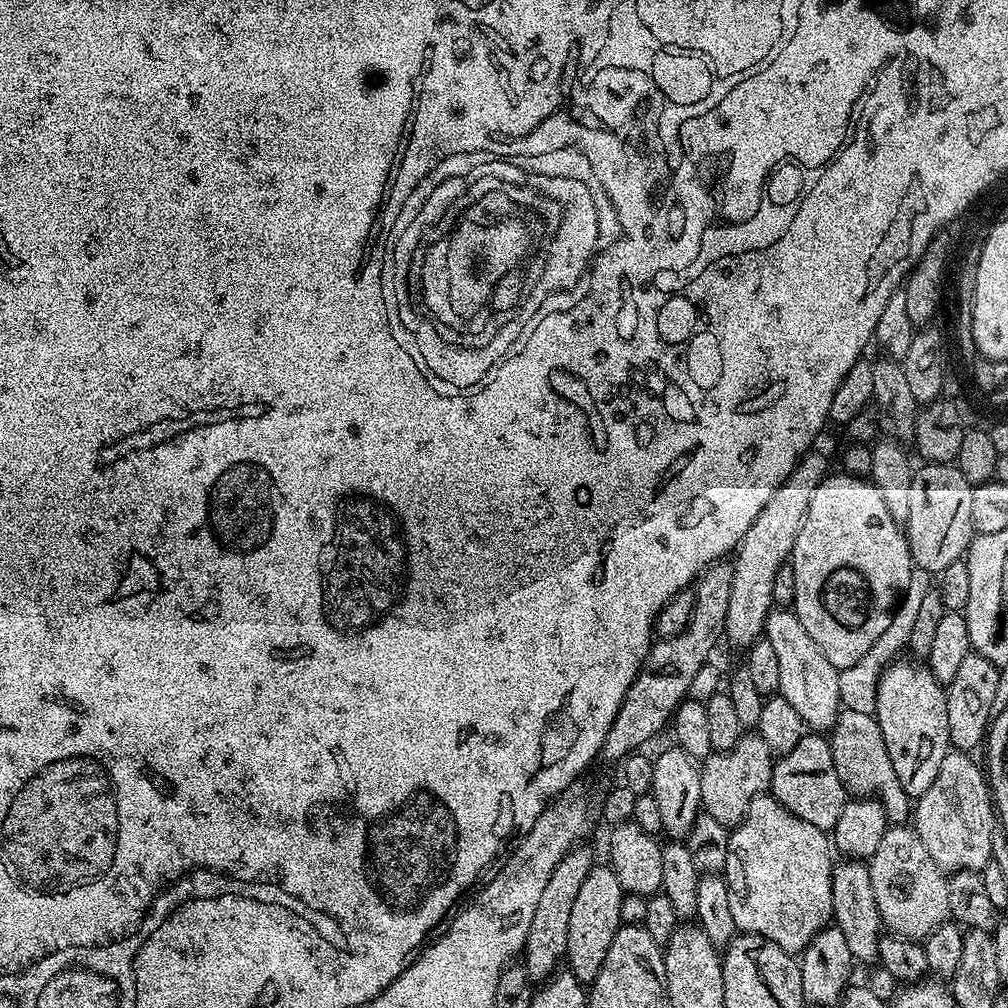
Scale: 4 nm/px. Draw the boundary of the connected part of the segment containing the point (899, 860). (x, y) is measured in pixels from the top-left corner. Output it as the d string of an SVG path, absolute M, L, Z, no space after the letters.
M890 826L886 834L882 834L882 843L878 850L867 861L870 880L874 885L874 898L878 901L878 910L883 927L889 933L907 936L909 940L923 941L934 929L945 923L950 916L950 890L948 876L939 864L934 862L930 851L919 833L912 826Z

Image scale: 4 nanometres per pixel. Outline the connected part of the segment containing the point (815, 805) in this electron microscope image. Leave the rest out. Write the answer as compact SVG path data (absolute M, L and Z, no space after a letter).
M820 734L804 735L790 754L773 763L770 794L782 802L790 814L802 818L802 822L810 822L810 826L825 830L831 830L838 818L842 818L842 810L850 799L842 786L842 778L838 778L838 770L834 770L832 745Z

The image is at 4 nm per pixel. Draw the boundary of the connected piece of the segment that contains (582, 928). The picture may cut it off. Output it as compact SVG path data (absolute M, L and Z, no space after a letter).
M593 866L590 874L586 874L586 882L578 890L578 899L570 906L570 934L568 935L568 950L566 953L567 971L578 978L582 985L591 985L602 969L606 952L610 948L615 932L622 925L622 902L625 890L618 882L614 870L610 866Z

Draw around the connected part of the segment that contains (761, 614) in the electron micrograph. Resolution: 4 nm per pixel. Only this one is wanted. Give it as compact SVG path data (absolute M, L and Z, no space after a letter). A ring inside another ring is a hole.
M809 451L796 463L786 482L770 496L770 502L762 506L762 514L754 518L754 526L746 530L734 553L734 582L730 588L730 610L726 610L724 634L727 643L741 650L751 648L764 636L764 624L774 608L774 578L778 578L778 570L789 563L802 522L806 522L806 514L810 514L810 498L814 498L814 490L829 475L827 458L816 451Z

